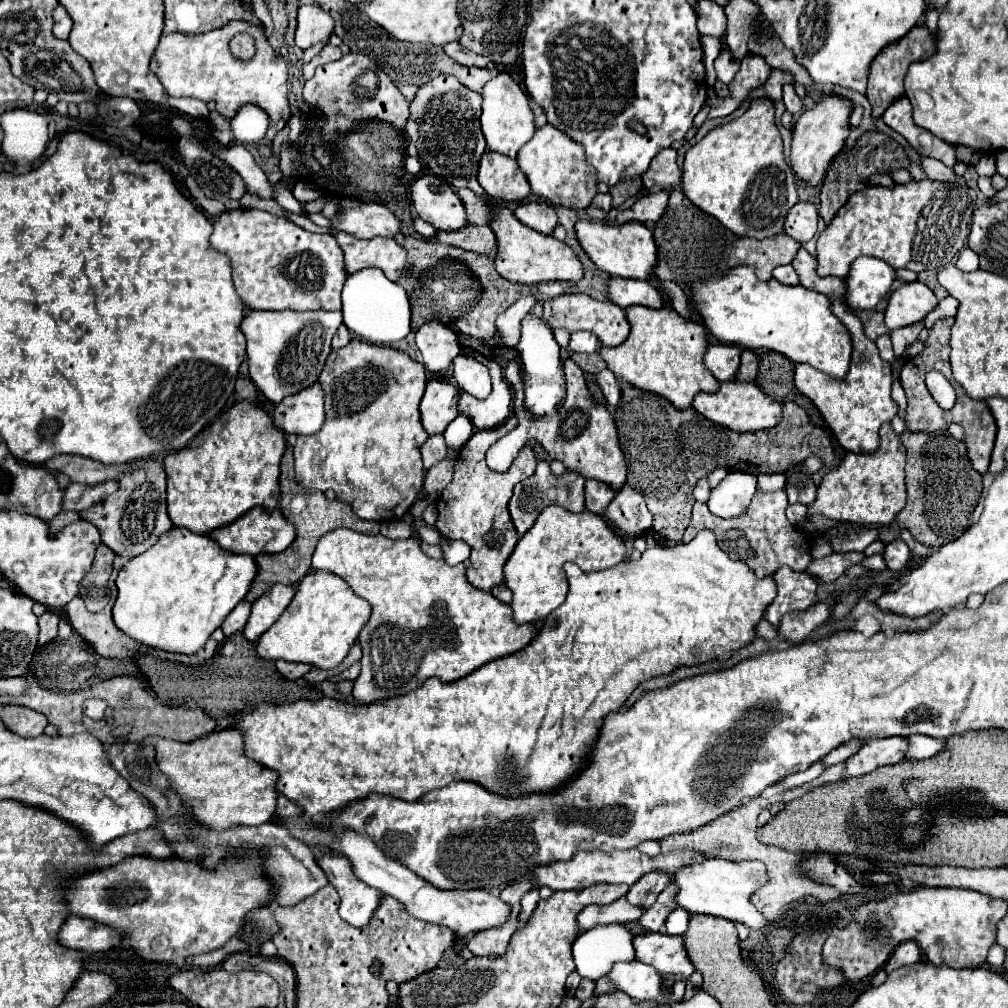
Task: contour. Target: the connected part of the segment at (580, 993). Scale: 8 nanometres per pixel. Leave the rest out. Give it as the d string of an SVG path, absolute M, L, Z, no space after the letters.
M581 980L579 988L577 988L577 992L575 992L575 998L581 1000L581 1002L585 1002L587 998L591 998L593 990L595 990L595 984L593 984L591 980Z

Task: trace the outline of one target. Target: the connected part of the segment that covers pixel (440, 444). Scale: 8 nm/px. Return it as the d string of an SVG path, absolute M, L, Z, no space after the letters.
M429 436L425 440L425 444L421 446L421 456L423 456L423 464L425 464L425 470L429 470L431 466L435 466L439 460L443 460L447 454L447 446L445 446L445 440L443 436Z

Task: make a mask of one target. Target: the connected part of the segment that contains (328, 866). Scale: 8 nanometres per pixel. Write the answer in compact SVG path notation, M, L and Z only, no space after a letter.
M323 852L317 858L317 864L339 894L339 916L357 928L367 924L379 906L381 892L355 878L349 860L339 854Z

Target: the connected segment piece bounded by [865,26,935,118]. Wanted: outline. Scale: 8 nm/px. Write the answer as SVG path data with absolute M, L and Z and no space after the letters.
M915 26L903 40L899 40L897 44L887 46L871 64L871 74L869 74L869 84L865 90L867 100L871 102L873 108L873 118L881 118L883 112L889 108L889 104L893 104L895 100L905 96L903 90L903 78L905 72L909 68L909 64L917 62L917 60L925 60L935 52L935 36L925 28L925 26Z

